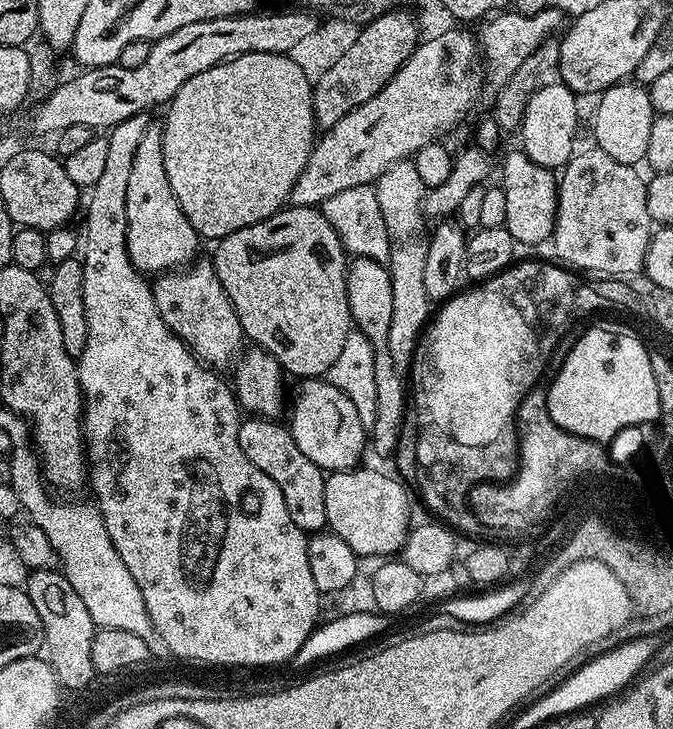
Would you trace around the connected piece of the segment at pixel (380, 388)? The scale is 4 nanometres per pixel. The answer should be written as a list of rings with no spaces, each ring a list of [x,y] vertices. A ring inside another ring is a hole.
[[[353,259],[348,265],[348,301],[353,325],[369,339],[370,346],[376,353],[374,377],[377,390],[377,417],[374,420],[374,426],[370,429],[370,444],[380,460],[388,460],[388,463],[392,464],[396,461],[396,443],[406,415],[406,409],[404,409],[406,380],[405,377],[404,380],[400,377],[401,369],[394,366],[392,353],[388,351],[390,314],[394,314],[394,294],[387,267],[374,260]]]

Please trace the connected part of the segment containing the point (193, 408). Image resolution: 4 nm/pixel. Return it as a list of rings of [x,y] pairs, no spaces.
[[[148,112],[142,114],[134,114],[134,118],[126,118],[126,122],[118,122],[118,126],[114,126],[107,133],[108,153],[106,157],[106,167],[102,175],[98,177],[98,182],[90,189],[89,198],[86,200],[84,212],[84,236],[82,232],[82,263],[84,265],[84,273],[82,274],[82,298],[86,302],[86,326],[88,333],[86,334],[86,350],[82,350],[82,354],[78,357],[76,369],[78,370],[78,378],[80,379],[80,388],[84,391],[84,442],[86,445],[86,464],[90,469],[90,488],[92,484],[92,492],[94,503],[100,509],[102,518],[106,522],[106,530],[110,534],[110,542],[114,542],[114,550],[118,550],[118,554],[122,558],[122,562],[126,562],[126,570],[130,570],[130,574],[134,574],[134,582],[138,582],[138,590],[142,590],[142,602],[146,602],[146,610],[150,622],[154,626],[154,630],[158,630],[158,634],[162,638],[162,642],[166,642],[169,653],[174,657],[181,656],[184,660],[197,660],[200,664],[233,664],[236,668],[256,668],[259,664],[280,664],[283,660],[291,661],[300,646],[306,642],[314,628],[317,627],[320,616],[320,600],[322,594],[314,586],[314,577],[310,575],[310,558],[308,557],[308,536],[298,526],[294,526],[294,521],[290,519],[290,513],[286,510],[286,498],[282,498],[282,490],[278,490],[278,486],[274,486],[274,482],[266,474],[262,474],[262,470],[258,470],[258,466],[254,466],[254,462],[250,462],[250,458],[246,458],[246,454],[242,454],[242,446],[238,446],[238,430],[240,429],[240,421],[242,419],[242,409],[236,399],[235,391],[223,380],[223,375],[217,374],[207,364],[203,364],[195,354],[179,340],[177,336],[170,330],[170,326],[166,326],[166,322],[162,322],[162,314],[158,314],[158,306],[154,306],[154,294],[152,293],[151,283],[138,271],[130,262],[130,254],[126,246],[126,185],[130,183],[130,173],[134,167],[134,154],[138,150],[138,142],[142,142],[142,134],[146,134],[150,123]]]

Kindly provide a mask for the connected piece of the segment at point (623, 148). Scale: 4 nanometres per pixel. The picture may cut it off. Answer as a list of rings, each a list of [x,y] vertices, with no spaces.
[[[621,82],[599,93],[596,113],[592,116],[592,136],[595,147],[602,149],[614,162],[639,165],[650,143],[650,126],[654,119],[647,87],[639,82]]]

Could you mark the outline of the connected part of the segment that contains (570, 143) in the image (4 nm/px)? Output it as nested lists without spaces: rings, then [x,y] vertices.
[[[562,82],[540,85],[527,103],[521,120],[522,150],[528,157],[544,168],[558,170],[570,161],[575,153],[578,130],[577,95]]]

